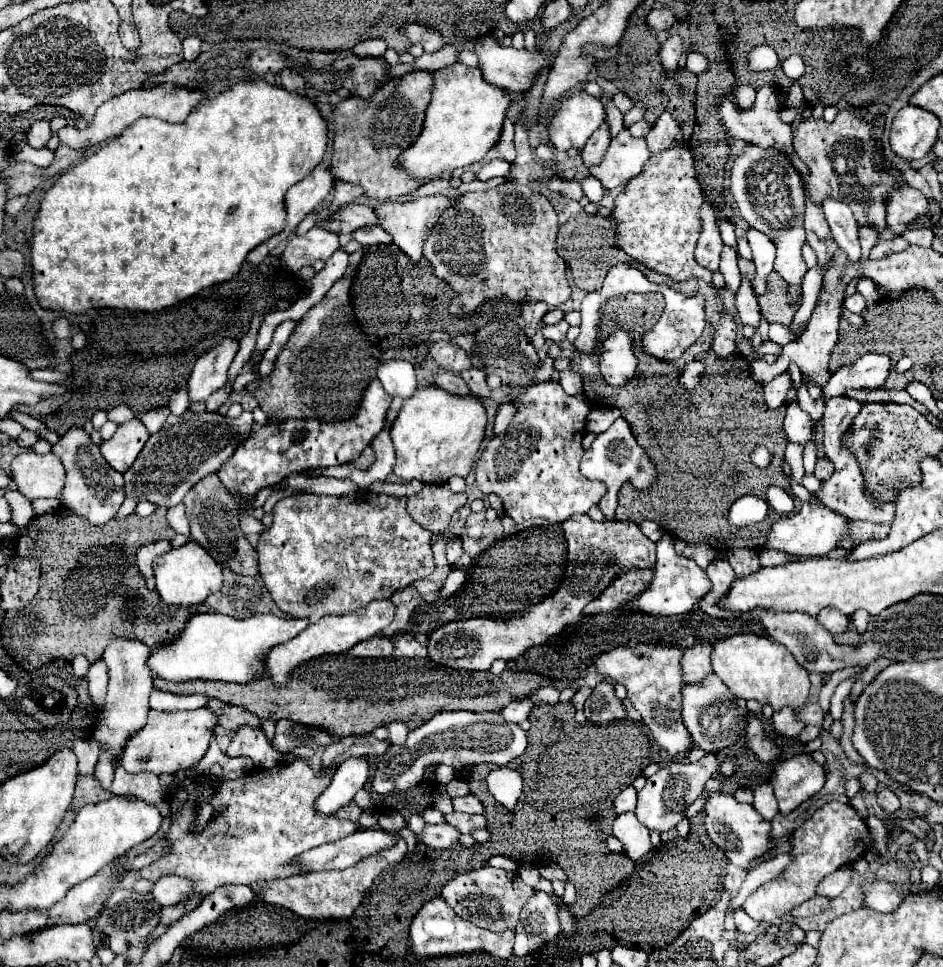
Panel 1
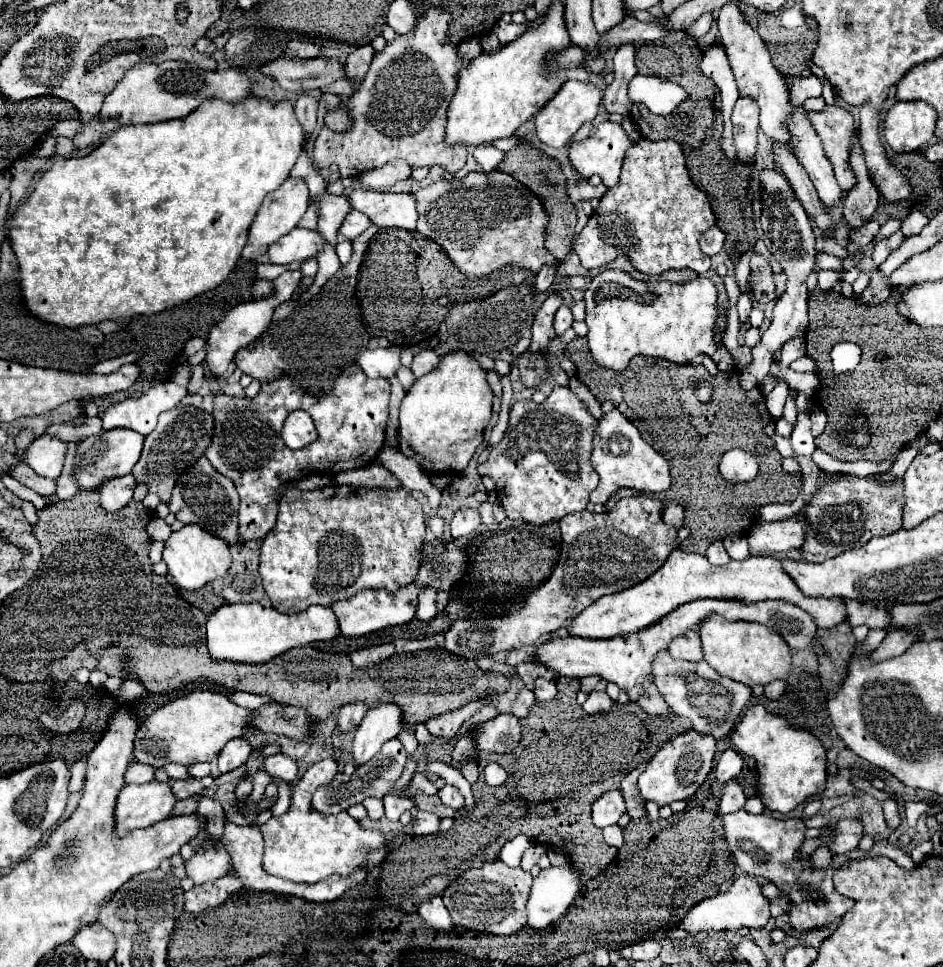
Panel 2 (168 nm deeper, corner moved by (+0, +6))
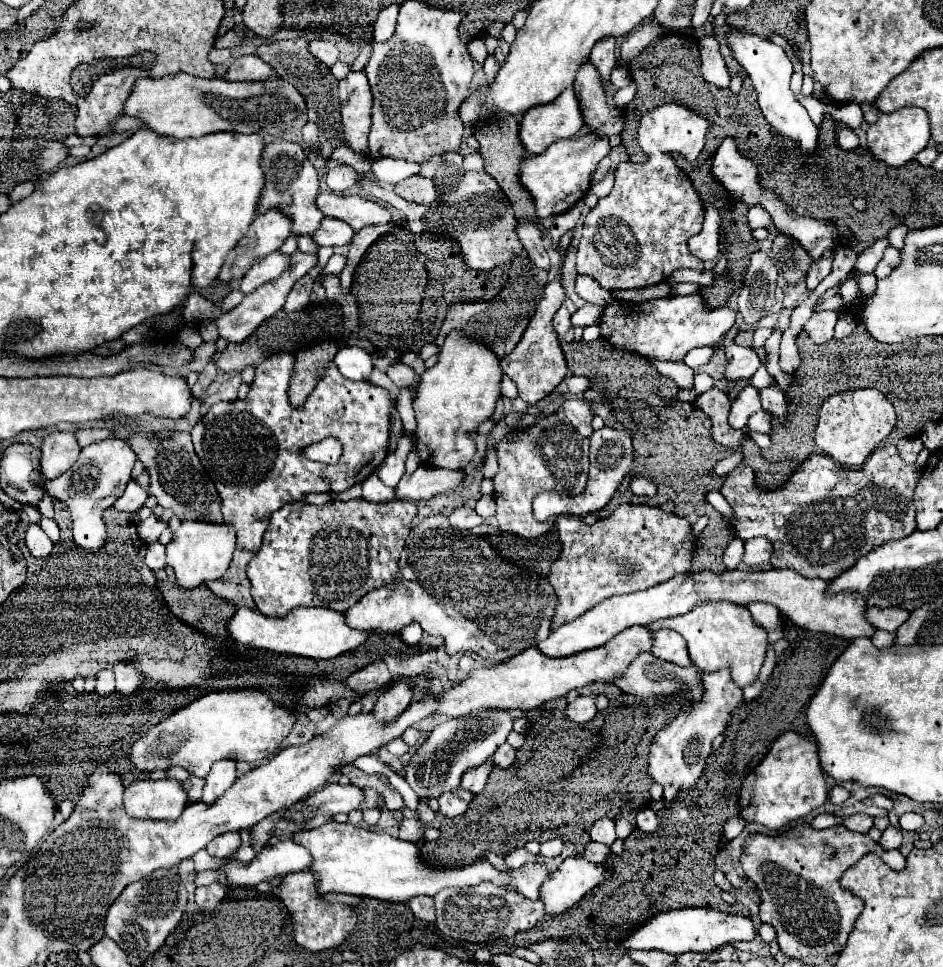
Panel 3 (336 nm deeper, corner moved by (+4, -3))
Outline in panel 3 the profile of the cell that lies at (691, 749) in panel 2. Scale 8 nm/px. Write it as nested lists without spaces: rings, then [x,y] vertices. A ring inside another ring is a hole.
[[[721,668],[719,672],[703,674],[703,696],[689,708],[679,710],[677,718],[657,732],[651,752],[649,752],[649,776],[653,782],[661,786],[693,786],[697,778],[703,772],[705,760],[711,752],[711,742],[715,736],[723,734],[733,710],[743,702],[743,690],[731,680],[731,674],[727,668]]]

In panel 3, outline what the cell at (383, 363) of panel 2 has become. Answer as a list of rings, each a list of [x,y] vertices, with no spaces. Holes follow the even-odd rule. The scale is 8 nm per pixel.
[[[343,346],[343,348],[339,348],[333,362],[339,368],[339,372],[349,380],[367,380],[371,370],[373,370],[371,356],[359,346]]]

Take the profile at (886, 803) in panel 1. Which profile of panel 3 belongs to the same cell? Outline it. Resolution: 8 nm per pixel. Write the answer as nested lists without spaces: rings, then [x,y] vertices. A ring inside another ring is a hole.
[[[889,826],[889,828],[883,832],[879,844],[881,844],[883,848],[887,848],[887,850],[891,850],[891,848],[899,848],[899,846],[901,846],[901,830]]]

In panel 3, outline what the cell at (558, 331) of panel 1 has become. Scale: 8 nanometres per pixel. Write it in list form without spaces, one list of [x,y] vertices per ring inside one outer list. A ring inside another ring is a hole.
[[[561,306],[557,310],[557,314],[553,318],[553,326],[555,326],[555,330],[557,330],[559,336],[563,336],[571,328],[571,314],[569,314],[569,310],[565,306]]]

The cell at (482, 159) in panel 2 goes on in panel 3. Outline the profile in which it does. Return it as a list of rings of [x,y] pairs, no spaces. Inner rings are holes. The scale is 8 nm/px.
[[[478,152],[471,153],[464,157],[463,167],[465,171],[481,171],[484,170],[484,160]]]

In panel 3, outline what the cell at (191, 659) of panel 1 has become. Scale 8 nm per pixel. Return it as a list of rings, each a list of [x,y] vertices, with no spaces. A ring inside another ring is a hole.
[[[239,608],[235,616],[229,620],[229,634],[235,642],[251,648],[263,648],[277,654],[303,656],[313,660],[335,658],[347,650],[357,648],[367,640],[365,630],[347,626],[345,614],[329,608],[297,608],[291,610],[287,618],[269,618],[265,614],[259,614],[259,610]]]

